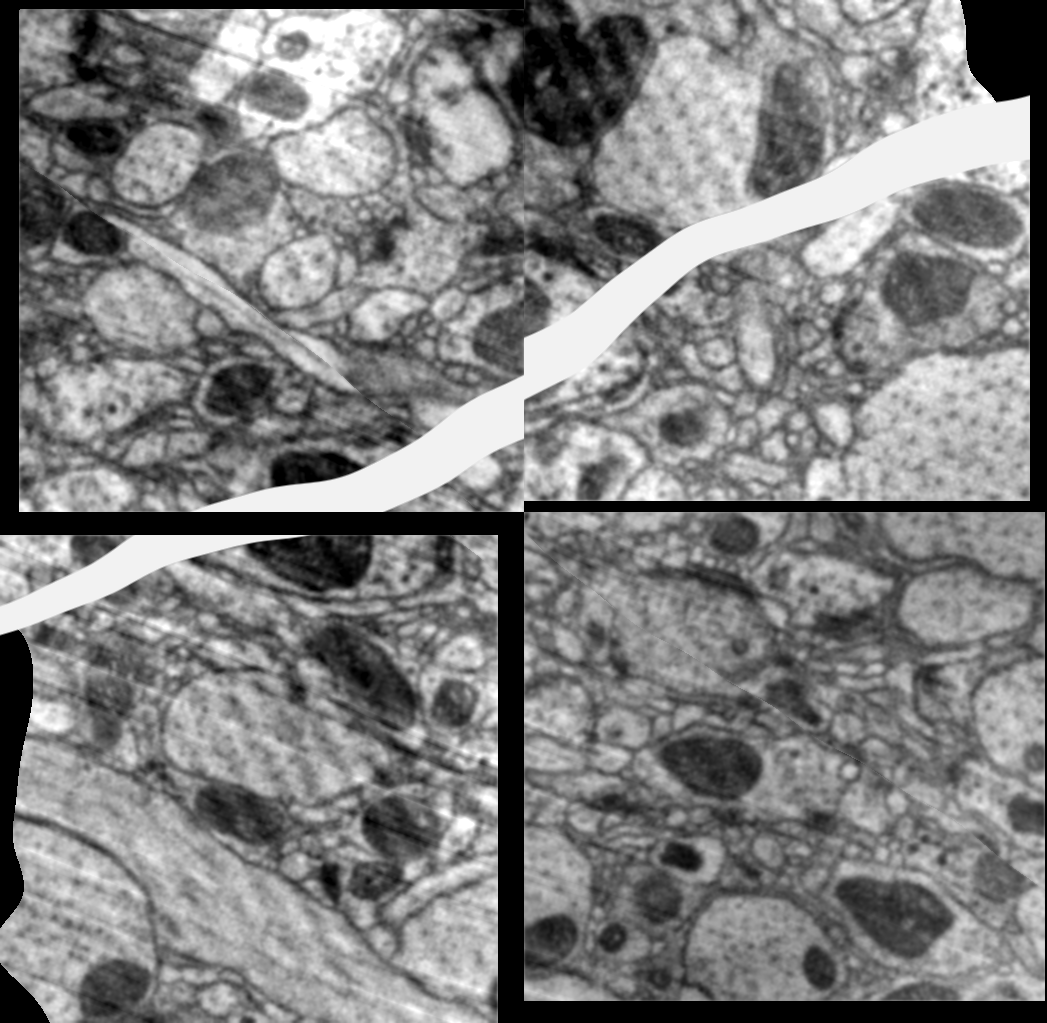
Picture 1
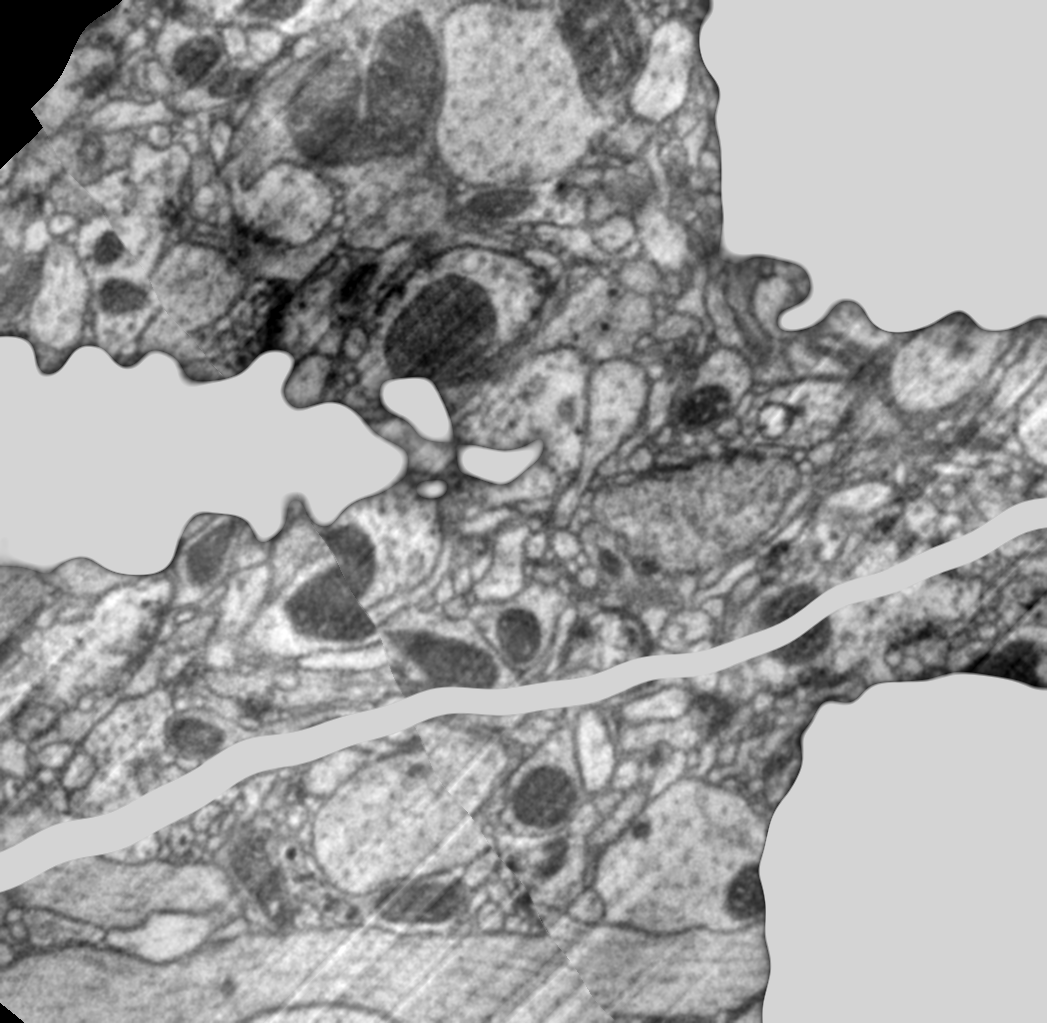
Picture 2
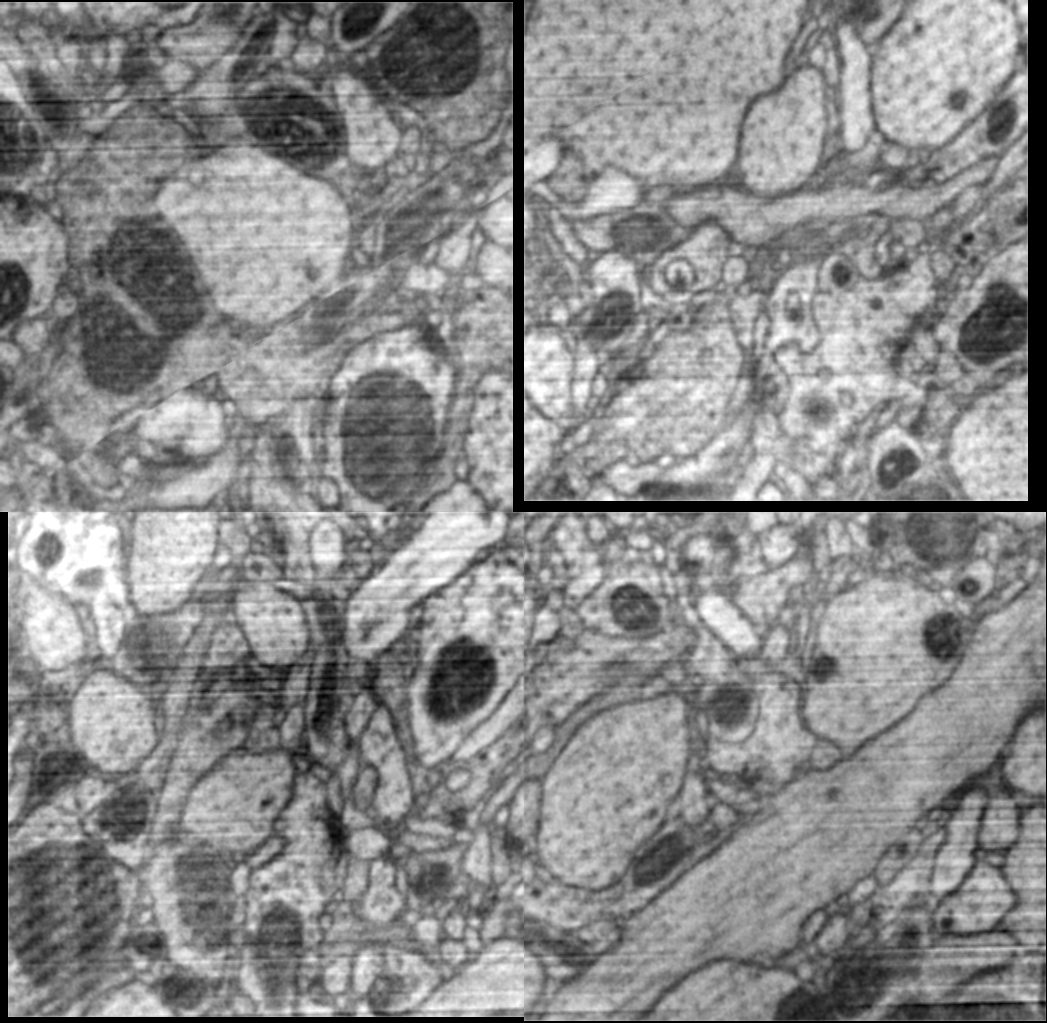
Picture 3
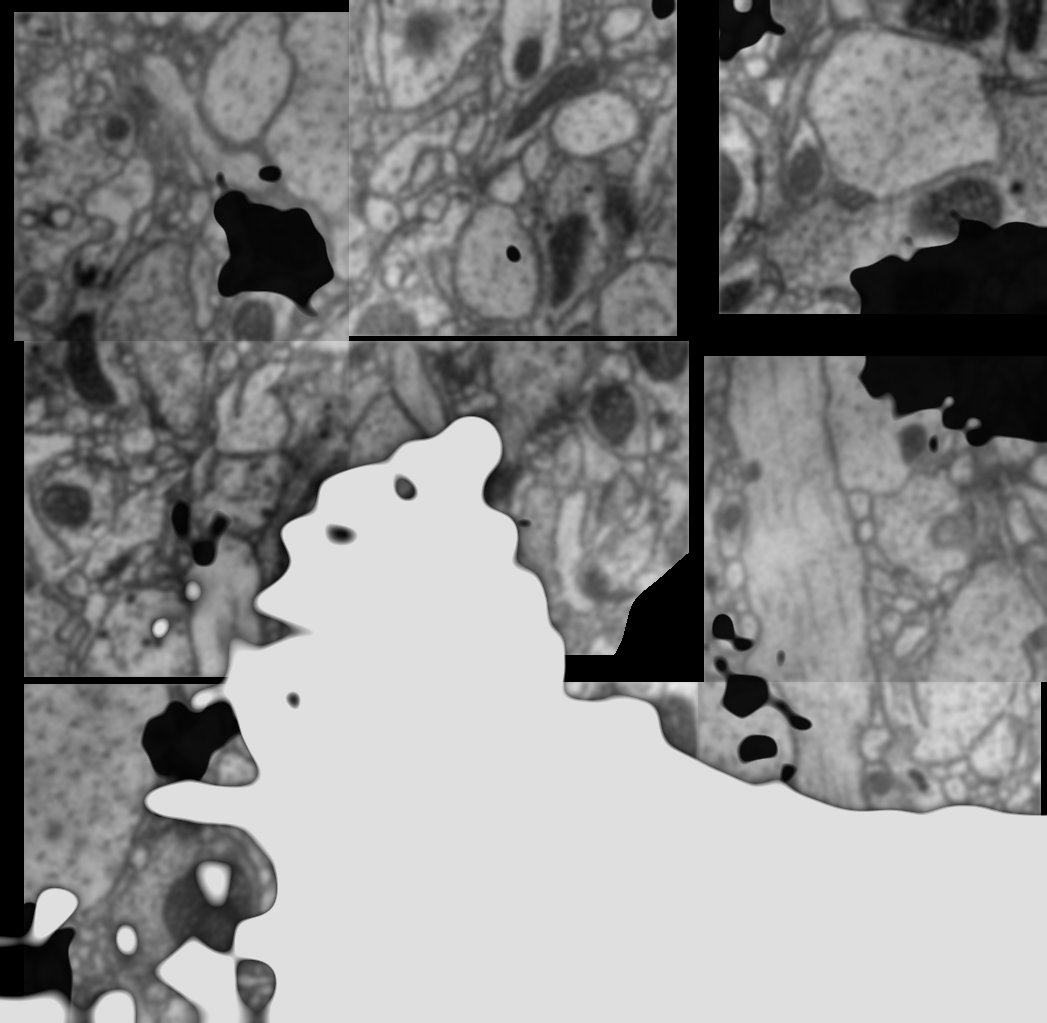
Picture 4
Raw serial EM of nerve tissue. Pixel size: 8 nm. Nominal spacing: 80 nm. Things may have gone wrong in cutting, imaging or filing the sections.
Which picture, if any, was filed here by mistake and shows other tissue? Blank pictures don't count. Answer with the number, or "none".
none

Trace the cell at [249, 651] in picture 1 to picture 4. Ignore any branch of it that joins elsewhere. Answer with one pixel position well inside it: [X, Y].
[991, 759]

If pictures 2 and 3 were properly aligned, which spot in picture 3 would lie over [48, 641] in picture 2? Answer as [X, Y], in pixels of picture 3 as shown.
[258, 899]

